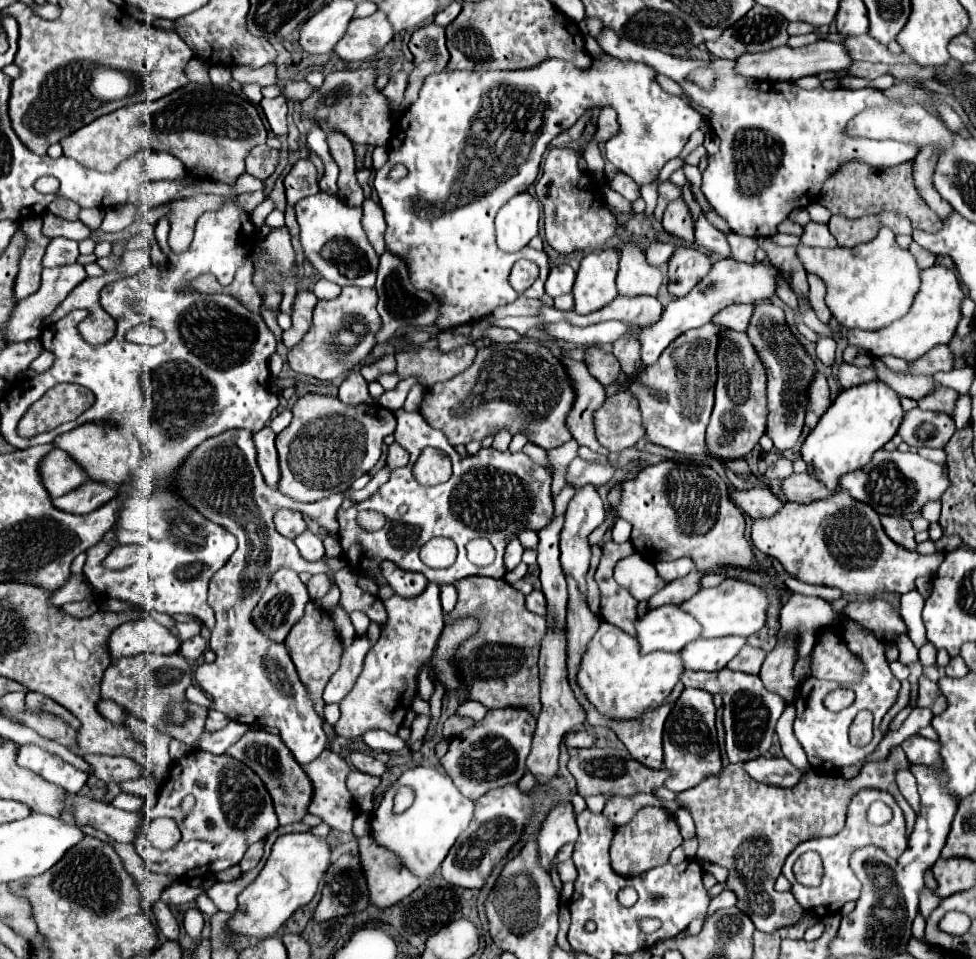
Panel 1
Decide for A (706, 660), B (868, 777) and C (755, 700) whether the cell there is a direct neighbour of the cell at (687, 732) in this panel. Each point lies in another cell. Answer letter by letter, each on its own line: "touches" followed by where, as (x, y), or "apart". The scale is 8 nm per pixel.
A: apart
B: touches (700, 781)
C: touches (700, 688)

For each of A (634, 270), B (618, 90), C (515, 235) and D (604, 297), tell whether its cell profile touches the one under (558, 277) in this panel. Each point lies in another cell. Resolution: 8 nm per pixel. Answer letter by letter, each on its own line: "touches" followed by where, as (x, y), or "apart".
A: apart
B: touches (546, 278)
C: apart
D: touches (573, 283)

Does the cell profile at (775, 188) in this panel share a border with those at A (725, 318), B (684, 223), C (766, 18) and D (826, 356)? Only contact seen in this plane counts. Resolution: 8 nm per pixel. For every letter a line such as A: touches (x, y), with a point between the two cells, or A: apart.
A: apart
B: apart
C: touches (723, 58)
D: apart

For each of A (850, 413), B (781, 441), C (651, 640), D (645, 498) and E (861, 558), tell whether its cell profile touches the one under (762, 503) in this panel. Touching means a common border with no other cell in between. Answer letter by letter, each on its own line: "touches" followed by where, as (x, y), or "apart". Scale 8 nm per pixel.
A: apart
B: apart
C: apart
D: touches (735, 503)
E: touches (771, 516)

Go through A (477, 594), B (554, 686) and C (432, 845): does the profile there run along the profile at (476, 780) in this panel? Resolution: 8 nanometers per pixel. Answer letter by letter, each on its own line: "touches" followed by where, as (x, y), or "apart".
A: touches (511, 707)
B: touches (531, 744)
C: touches (455, 784)

